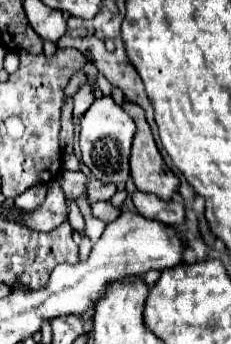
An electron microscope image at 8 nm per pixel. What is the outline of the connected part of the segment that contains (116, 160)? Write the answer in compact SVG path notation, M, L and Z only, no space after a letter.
M102 97L94 101L92 107L84 113L80 125L82 125L80 129L82 161L90 167L96 179L104 183L128 181L130 179L130 149L132 149L132 139L136 133L136 125L132 117L112 97Z

